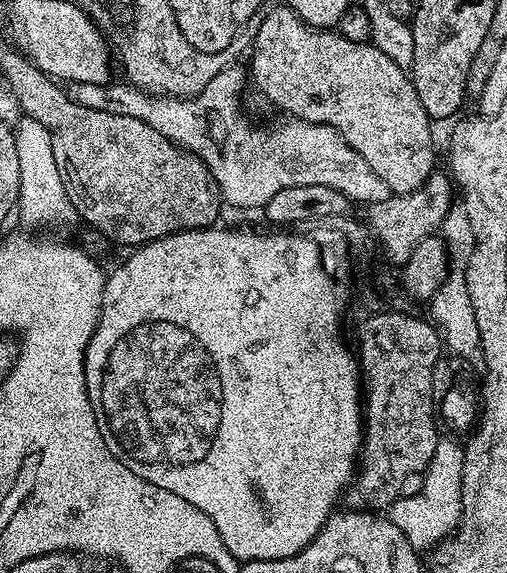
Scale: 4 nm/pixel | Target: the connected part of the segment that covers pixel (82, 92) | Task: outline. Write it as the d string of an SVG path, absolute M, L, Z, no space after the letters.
M238 64L228 65L195 96L172 97L152 95L150 92L140 91L128 84L115 85L116 83L75 83L70 82L67 90L68 95L79 106L90 107L93 110L108 112L111 115L129 115L133 119L141 119L141 123L149 123L153 131L161 131L165 139L173 144L187 149L198 155L205 163L205 167L211 172L211 180L217 190L218 196L224 202L227 201L235 209L262 210L277 191L285 187L304 186L306 184L321 184L326 187L336 188L352 202L384 201L393 196L391 188L345 143L343 136L328 125L321 123L309 123L298 119L283 119L280 125L271 125L267 130L254 129L249 118L243 114L243 101L239 96L243 93L243 84L249 81L248 74L239 70Z

